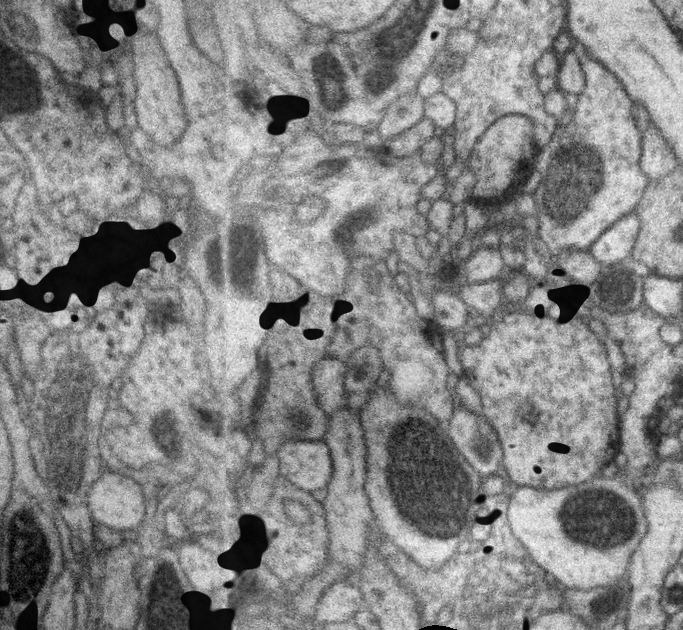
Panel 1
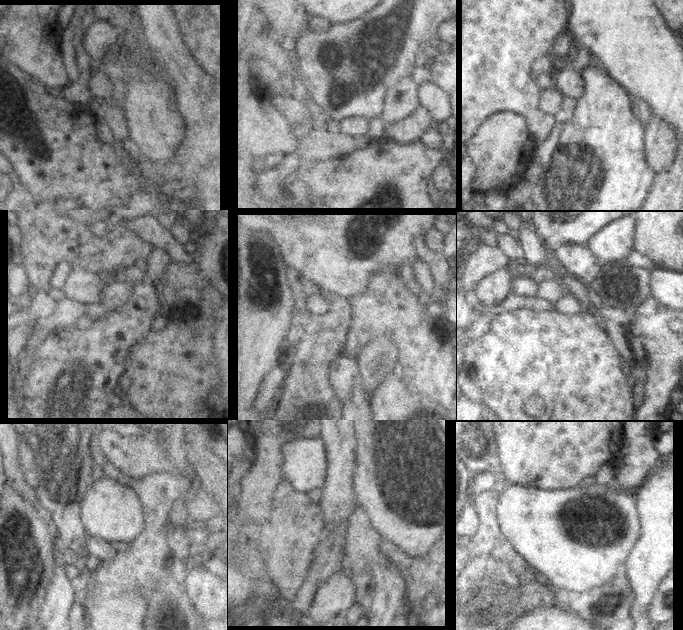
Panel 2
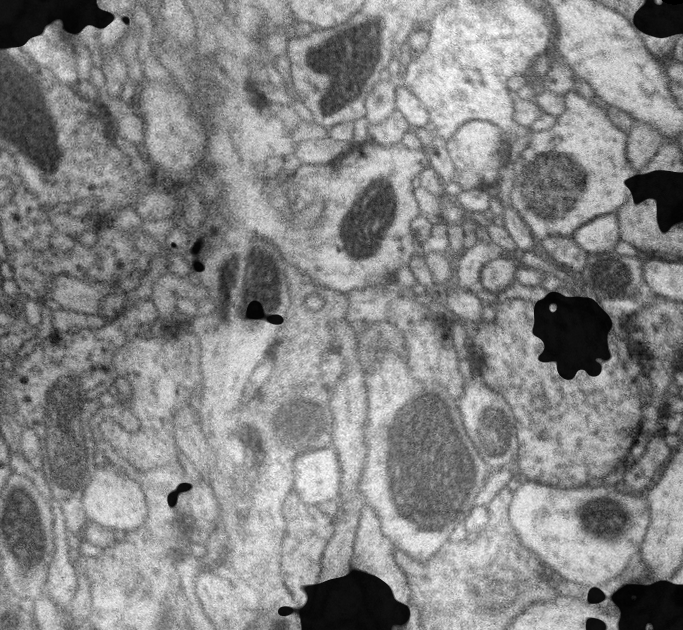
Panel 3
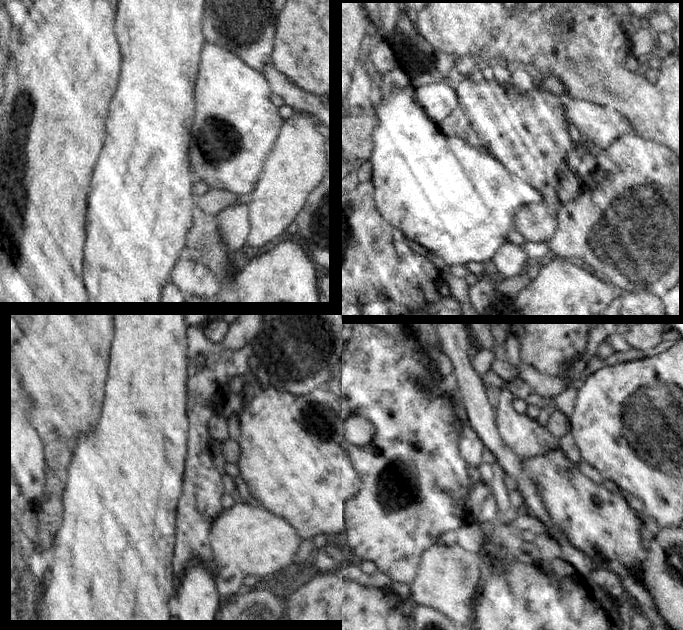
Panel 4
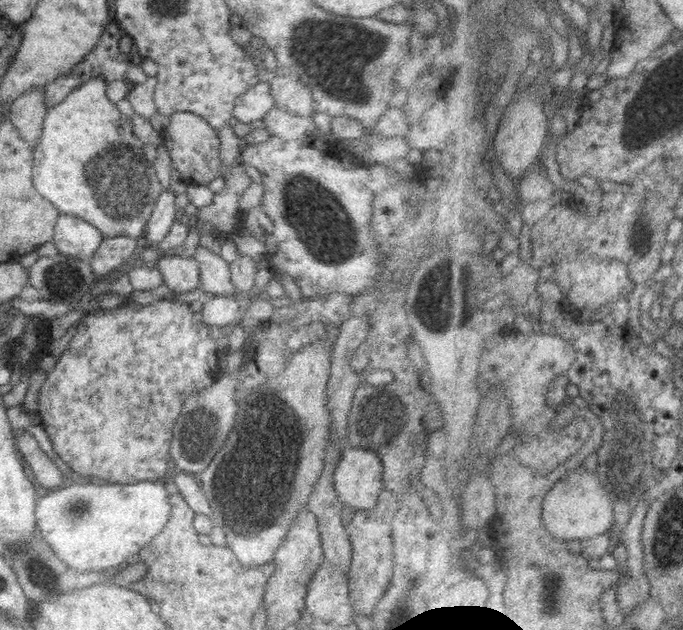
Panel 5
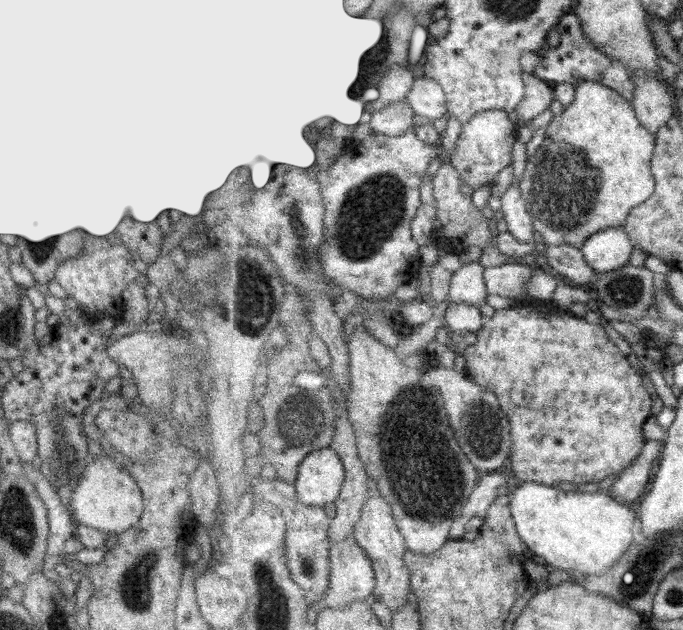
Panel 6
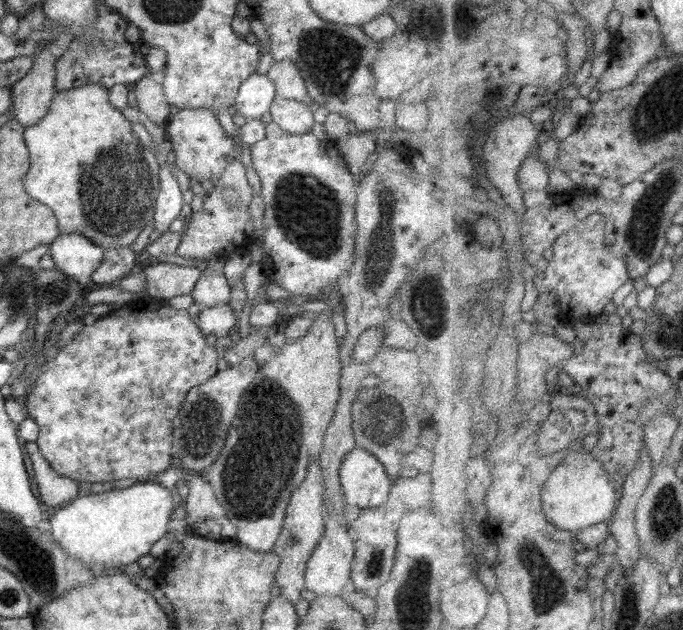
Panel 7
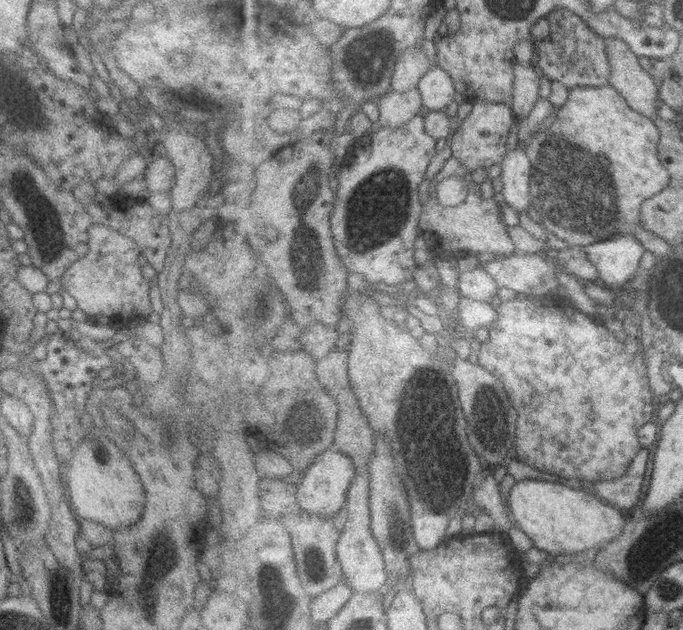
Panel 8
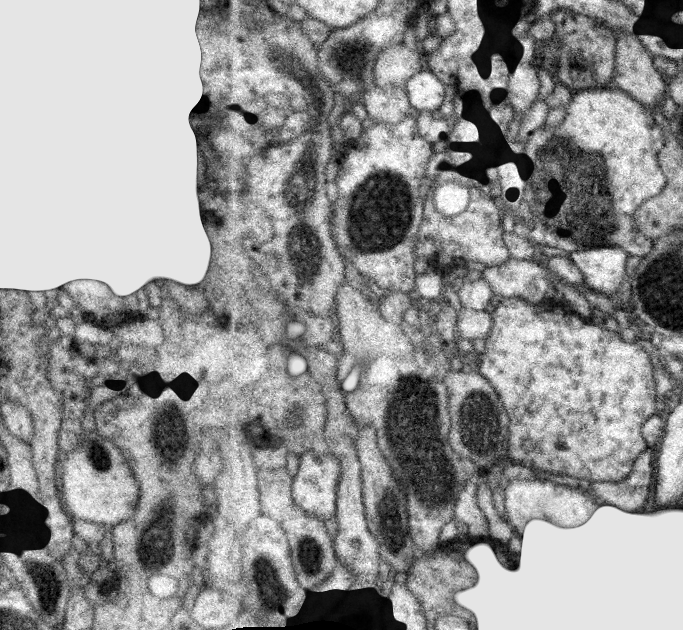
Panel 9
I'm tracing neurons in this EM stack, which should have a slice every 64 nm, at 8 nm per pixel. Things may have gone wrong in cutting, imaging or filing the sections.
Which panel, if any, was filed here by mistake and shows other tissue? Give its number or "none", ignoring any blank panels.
4

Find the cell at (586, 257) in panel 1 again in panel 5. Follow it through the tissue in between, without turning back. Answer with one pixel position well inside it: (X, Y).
(111, 253)

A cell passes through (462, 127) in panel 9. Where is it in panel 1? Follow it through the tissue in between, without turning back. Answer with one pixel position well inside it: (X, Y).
(505, 155)

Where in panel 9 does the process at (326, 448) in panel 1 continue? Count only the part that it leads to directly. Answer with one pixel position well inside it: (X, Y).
(316, 487)

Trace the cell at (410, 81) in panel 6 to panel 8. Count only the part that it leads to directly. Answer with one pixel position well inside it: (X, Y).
(411, 68)

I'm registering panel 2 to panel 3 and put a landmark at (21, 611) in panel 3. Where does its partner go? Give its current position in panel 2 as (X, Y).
(17, 626)

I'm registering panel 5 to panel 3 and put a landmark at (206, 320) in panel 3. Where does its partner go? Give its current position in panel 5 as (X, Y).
(480, 317)

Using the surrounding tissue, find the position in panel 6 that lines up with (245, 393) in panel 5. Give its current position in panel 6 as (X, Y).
(437, 392)

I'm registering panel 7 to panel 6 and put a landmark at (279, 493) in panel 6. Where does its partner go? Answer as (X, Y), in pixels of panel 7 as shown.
(403, 493)

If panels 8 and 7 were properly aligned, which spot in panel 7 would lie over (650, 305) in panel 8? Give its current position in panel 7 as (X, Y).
(41, 306)

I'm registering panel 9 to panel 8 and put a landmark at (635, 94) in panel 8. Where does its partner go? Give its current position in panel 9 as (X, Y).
(645, 96)

